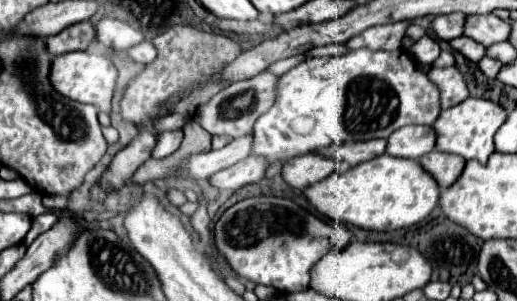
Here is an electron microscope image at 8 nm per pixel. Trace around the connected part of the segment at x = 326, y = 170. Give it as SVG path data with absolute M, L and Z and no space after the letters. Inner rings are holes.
M305 153L299 157L293 157L287 161L281 169L281 175L287 185L295 189L305 189L325 177L329 177L333 171L337 171L337 161L331 157L323 157L317 153Z

